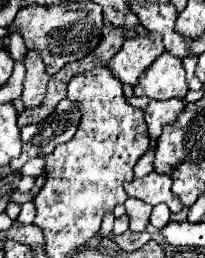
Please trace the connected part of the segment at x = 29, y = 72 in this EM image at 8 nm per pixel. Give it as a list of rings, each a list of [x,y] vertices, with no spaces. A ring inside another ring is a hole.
[[[34,50],[26,52],[24,68],[26,68],[26,80],[24,80],[24,92],[22,92],[24,106],[26,108],[40,106],[44,100],[50,76],[44,72],[44,62]]]

